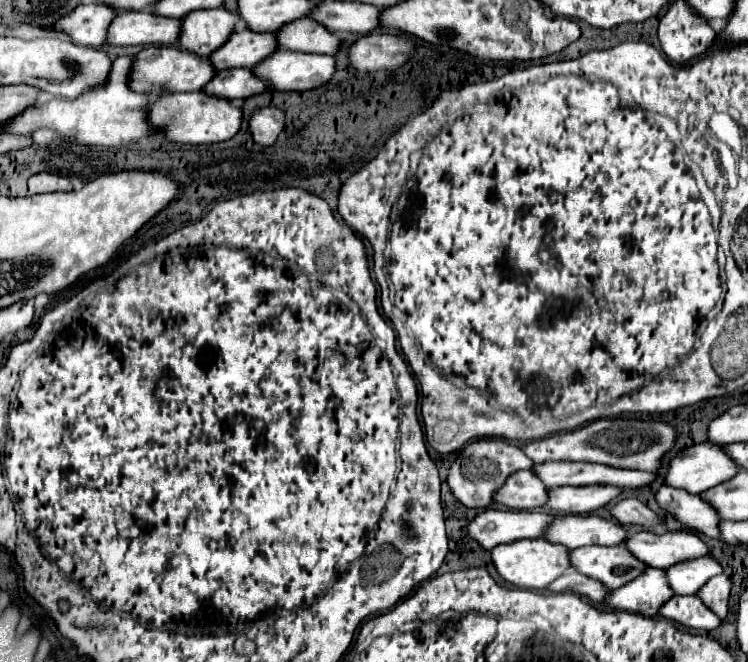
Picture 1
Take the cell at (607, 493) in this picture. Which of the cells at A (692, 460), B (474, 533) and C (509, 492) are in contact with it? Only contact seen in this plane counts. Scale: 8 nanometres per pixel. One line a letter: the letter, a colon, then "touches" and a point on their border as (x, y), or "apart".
A: apart
B: touches (548, 511)
C: touches (545, 498)

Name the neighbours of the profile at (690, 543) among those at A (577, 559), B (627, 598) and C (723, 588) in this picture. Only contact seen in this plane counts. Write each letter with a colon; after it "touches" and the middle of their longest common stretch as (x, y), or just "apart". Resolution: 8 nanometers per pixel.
A: touches (633, 555)
B: touches (655, 567)
C: apart

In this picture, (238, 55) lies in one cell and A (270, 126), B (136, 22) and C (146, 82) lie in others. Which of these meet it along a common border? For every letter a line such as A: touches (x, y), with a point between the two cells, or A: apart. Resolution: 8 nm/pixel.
A: apart
B: apart
C: touches (210, 63)

